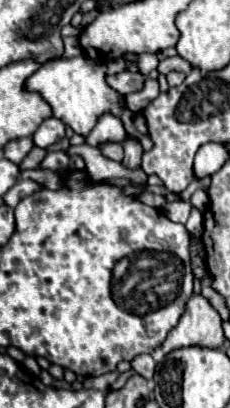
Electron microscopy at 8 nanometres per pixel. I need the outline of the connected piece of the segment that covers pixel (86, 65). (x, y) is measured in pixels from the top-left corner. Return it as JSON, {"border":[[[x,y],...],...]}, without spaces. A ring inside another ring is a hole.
{"border":[[[79,55],[79,57],[71,57],[71,59],[53,59],[53,61],[43,63],[43,67],[27,79],[25,87],[29,91],[41,93],[41,97],[51,105],[53,115],[57,119],[61,119],[65,125],[69,125],[77,135],[87,137],[91,133],[91,129],[95,127],[97,117],[107,111],[113,111],[115,115],[119,115],[123,119],[125,131],[131,137],[143,137],[147,133],[143,115],[133,113],[119,105],[121,95],[107,85],[105,71],[107,71],[105,63],[93,61],[87,55]]]}

